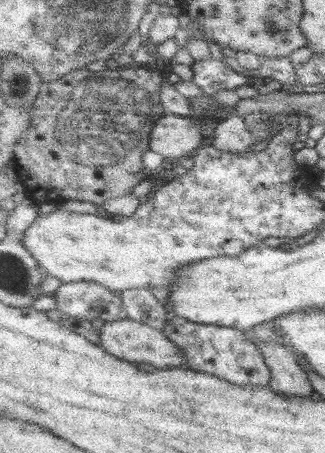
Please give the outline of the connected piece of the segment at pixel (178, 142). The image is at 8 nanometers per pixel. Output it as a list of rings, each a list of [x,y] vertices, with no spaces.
[[[162,115],[151,130],[150,148],[165,156],[171,164],[183,157],[193,156],[205,143],[200,126],[187,116]]]

